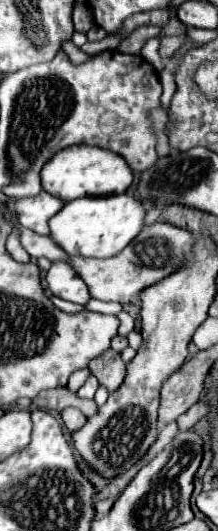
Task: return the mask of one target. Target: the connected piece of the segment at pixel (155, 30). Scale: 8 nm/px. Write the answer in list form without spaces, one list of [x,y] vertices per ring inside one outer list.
[[[139,27],[135,29],[121,45],[119,45],[119,51],[121,53],[129,53],[129,55],[139,55],[143,43],[149,39],[149,37],[157,37],[159,35],[159,27]]]

